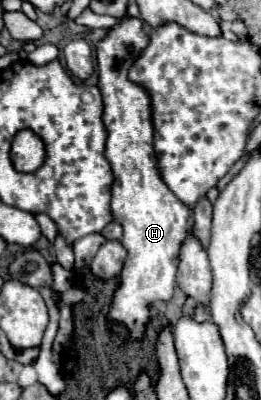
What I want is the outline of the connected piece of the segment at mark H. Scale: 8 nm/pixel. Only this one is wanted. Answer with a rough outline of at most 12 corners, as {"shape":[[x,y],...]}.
{"shape":[[140,19],[98,43],[112,217],[128,251],[108,323],[142,341],[170,301],[192,211],[156,169],[128,79]]}

